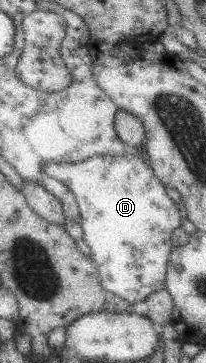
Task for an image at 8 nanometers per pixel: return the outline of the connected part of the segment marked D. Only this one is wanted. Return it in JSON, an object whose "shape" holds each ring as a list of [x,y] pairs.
{"shape":[[[139,149],[121,156],[96,155],[77,163],[49,162],[42,167],[43,171],[53,180],[65,184],[74,195],[78,206],[82,241],[90,250],[88,258],[105,292],[113,293],[129,305],[144,301],[145,297],[165,288],[166,270],[172,243],[172,232],[180,228],[181,217],[174,203],[167,194],[165,186],[153,174],[151,166],[141,158]]]}

